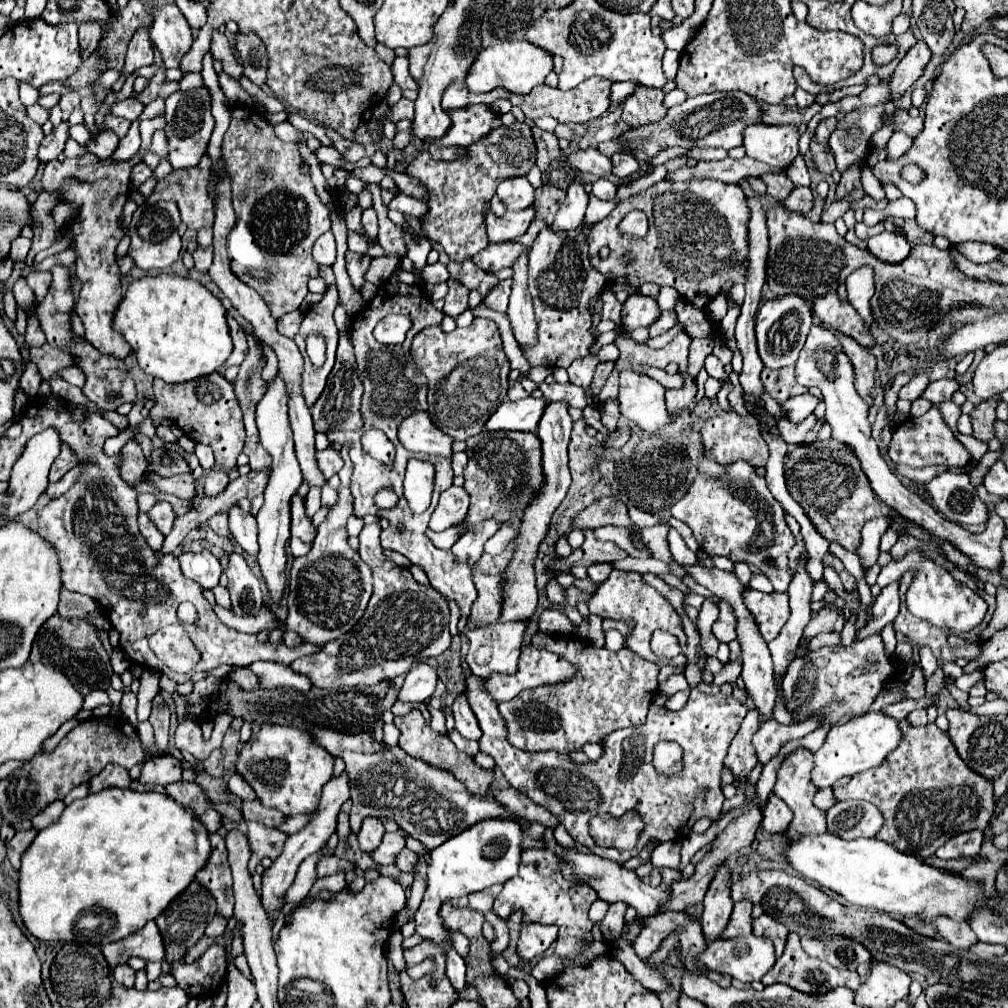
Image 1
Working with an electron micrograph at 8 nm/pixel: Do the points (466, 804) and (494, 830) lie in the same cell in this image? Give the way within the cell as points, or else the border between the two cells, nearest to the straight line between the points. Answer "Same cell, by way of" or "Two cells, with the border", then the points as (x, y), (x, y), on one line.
Two cells, with the border (459, 835), (459, 833), (463, 833), (463, 831), (470, 829), (473, 825), (486, 820), (512, 819), (521, 825)

